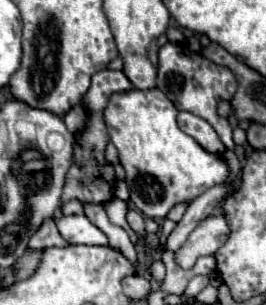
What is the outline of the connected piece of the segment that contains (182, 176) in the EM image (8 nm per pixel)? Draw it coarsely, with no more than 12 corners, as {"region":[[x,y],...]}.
{"region":[[158,88],[104,110],[130,200],[154,220],[230,174]]}

